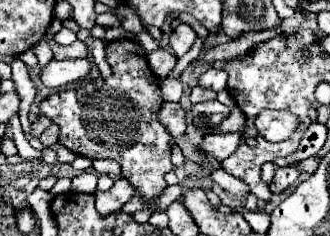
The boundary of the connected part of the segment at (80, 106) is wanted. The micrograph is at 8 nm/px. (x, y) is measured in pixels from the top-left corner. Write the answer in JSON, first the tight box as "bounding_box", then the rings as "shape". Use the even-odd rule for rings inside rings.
{"bounding_box":[38,38,174,204],"shape":[[[130,38],[108,42],[106,62],[112,68],[108,78],[92,80],[94,86],[82,84],[76,90],[50,94],[38,104],[38,114],[50,118],[60,128],[58,142],[74,154],[90,160],[116,160],[122,168],[122,176],[140,192],[142,200],[154,204],[168,186],[164,174],[174,168],[170,162],[172,136],[158,120],[158,110],[162,106],[160,86],[152,82],[154,72],[148,66],[146,52]]]}

